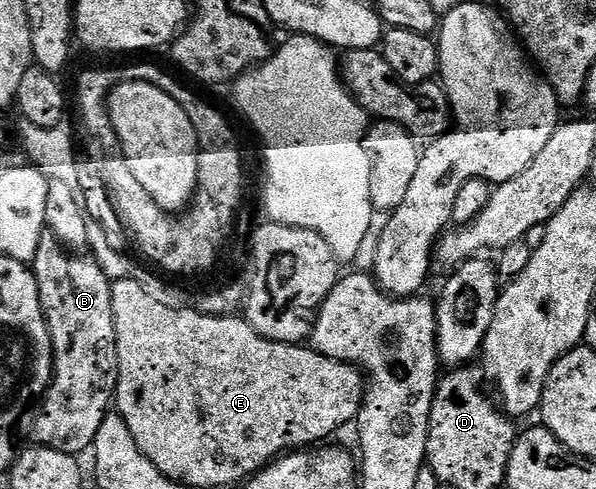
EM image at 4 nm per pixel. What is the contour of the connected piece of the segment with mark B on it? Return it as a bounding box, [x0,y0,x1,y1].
[30,234,118,457]

